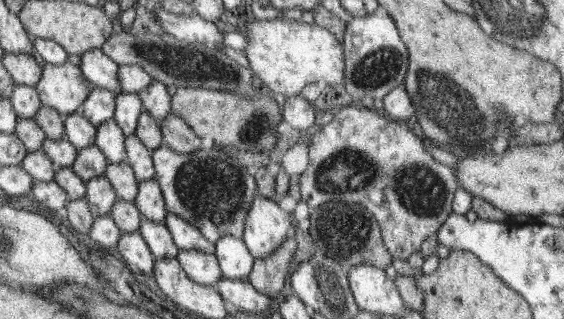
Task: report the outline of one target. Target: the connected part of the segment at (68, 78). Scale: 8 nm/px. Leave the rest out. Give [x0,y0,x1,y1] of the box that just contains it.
[35,62,92,119]

